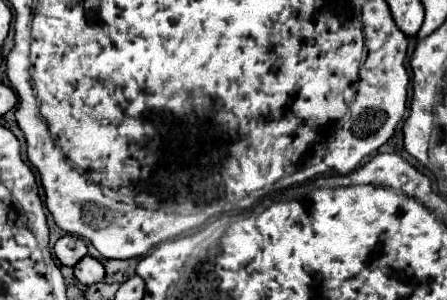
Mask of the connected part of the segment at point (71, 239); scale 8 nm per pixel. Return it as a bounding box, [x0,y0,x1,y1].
[54,236,88,266]

